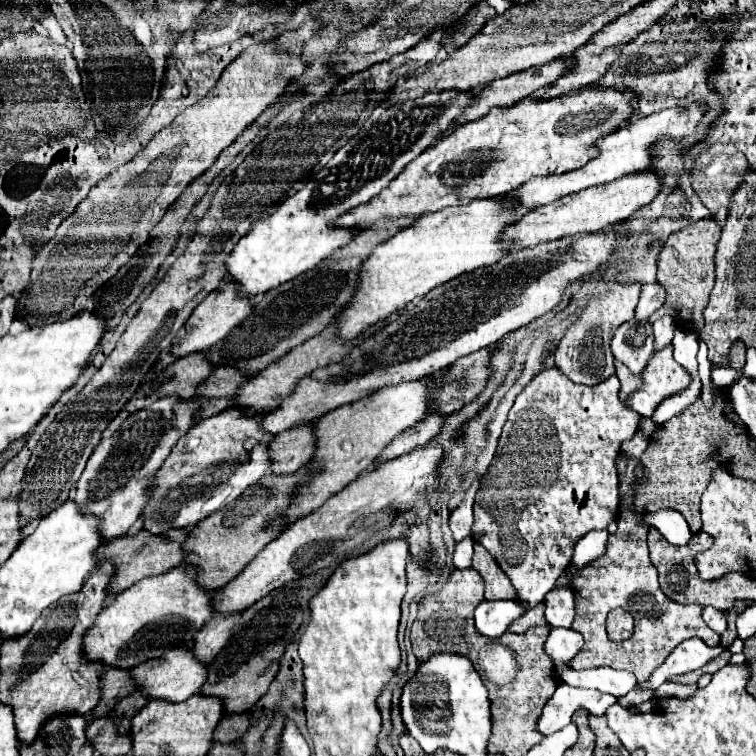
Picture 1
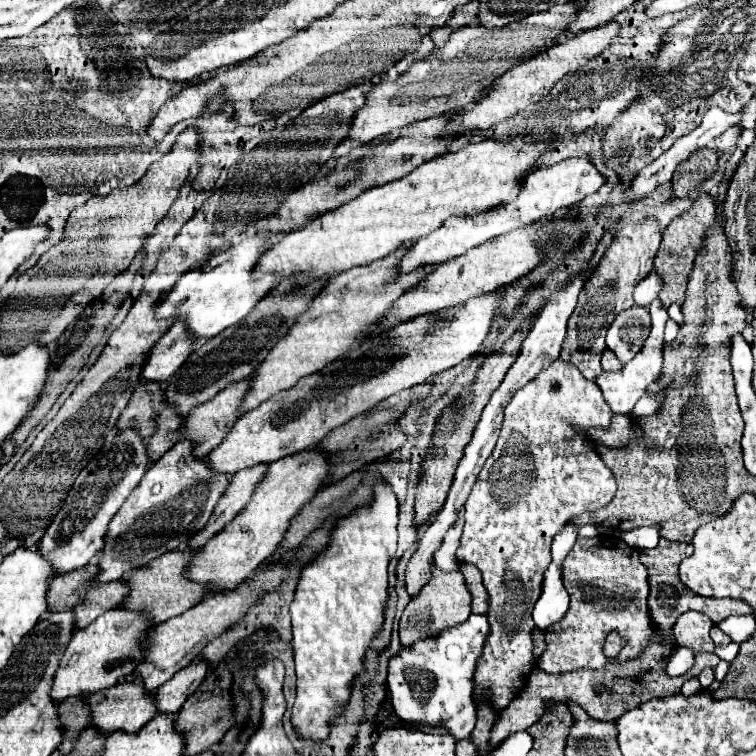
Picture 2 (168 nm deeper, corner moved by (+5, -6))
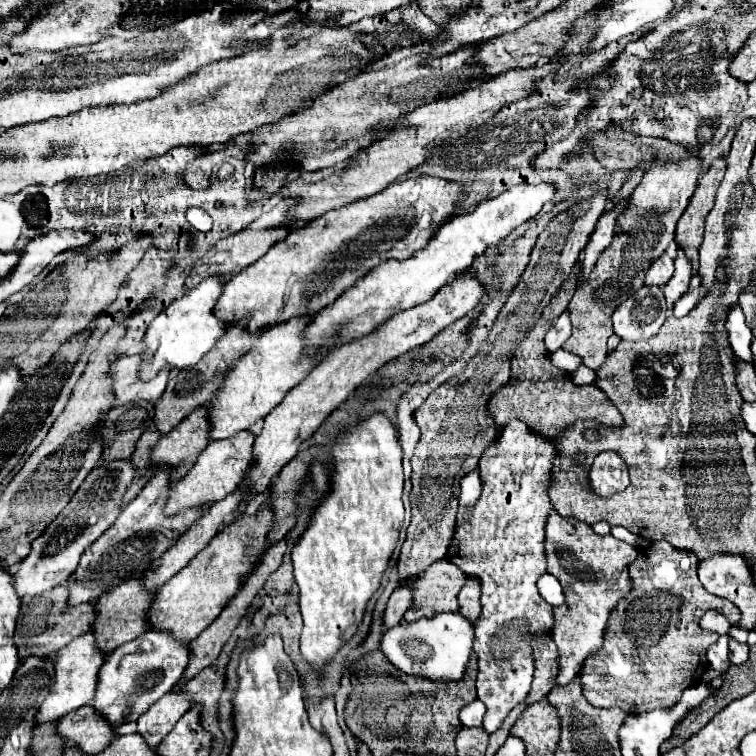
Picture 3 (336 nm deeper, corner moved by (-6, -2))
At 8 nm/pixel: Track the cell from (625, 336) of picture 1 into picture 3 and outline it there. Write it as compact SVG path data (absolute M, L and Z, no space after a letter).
M643 286L613 314L615 334L623 340L649 340L665 322L665 298L659 288Z

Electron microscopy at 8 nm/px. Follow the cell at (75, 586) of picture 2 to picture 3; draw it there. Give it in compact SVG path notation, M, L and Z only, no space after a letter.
M55 586L39 596L33 596L33 600L25 600L23 612L19 616L19 628L15 632L15 644L19 644L21 660L27 656L53 656L59 648L69 644L73 638L81 636L83 632L89 632L91 624L97 618L95 604L79 604L69 606L69 588L67 586Z

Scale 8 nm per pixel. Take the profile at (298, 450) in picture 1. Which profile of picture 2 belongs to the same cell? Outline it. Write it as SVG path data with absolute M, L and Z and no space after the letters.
M258 464L254 468L240 470L232 478L232 484L228 484L228 492L224 492L224 500L220 500L220 504L216 504L216 512L212 512L212 520L208 520L208 524L200 532L196 532L192 540L188 540L190 550L206 544L216 532L220 532L220 528L224 528L224 524L228 524L244 508L260 478L266 476L266 470L266 464Z

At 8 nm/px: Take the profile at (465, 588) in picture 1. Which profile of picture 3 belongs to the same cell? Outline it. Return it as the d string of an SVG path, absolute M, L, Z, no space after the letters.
M449 558L437 560L417 578L413 606L407 610L405 620L413 624L419 618L431 618L441 612L459 612L457 594L465 582L467 574Z

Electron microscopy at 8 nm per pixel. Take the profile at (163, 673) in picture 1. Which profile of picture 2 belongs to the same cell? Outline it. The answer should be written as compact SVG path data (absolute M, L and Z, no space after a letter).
M126 680L126 682L118 682L112 688L106 688L102 692L90 694L84 698L84 704L90 708L90 726L94 726L96 730L110 734L116 730L124 730L124 732L136 732L138 728L142 728L146 722L150 722L156 716L156 706L154 706L154 696L148 692L144 692L144 686L140 684L140 680Z

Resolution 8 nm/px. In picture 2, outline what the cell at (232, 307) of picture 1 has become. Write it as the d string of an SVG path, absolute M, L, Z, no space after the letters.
M174 322L172 328L152 346L148 352L148 360L144 364L142 380L144 382L164 382L168 380L176 368L188 358L194 342L186 338L186 326Z

